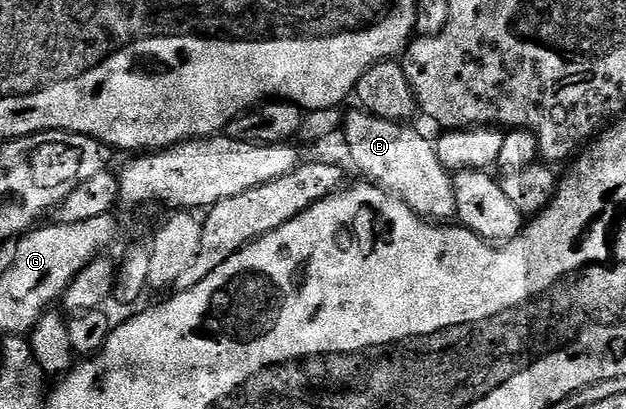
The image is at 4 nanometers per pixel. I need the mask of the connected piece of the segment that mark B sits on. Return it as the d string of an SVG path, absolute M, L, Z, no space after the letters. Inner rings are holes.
M353 107L343 117L343 134L349 157L368 184L395 195L430 223L452 222L457 215L453 178L449 170L439 163L436 144L413 127L409 123L379 119L360 107Z

